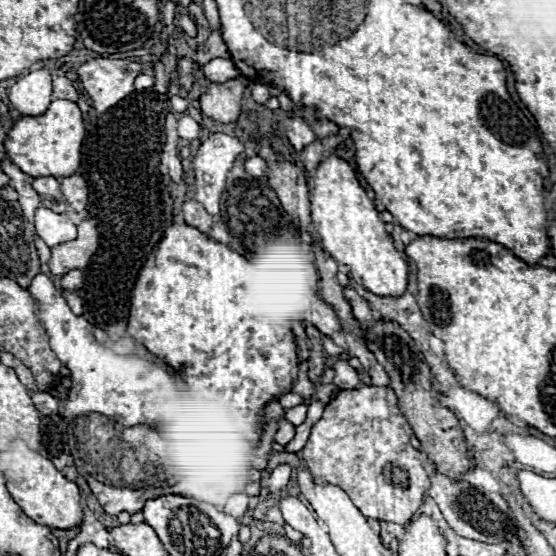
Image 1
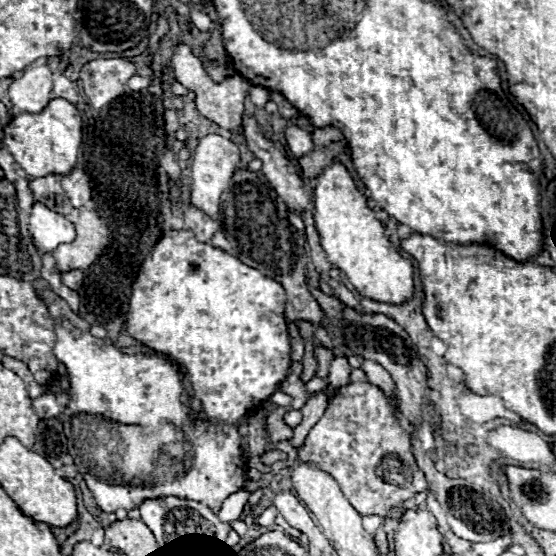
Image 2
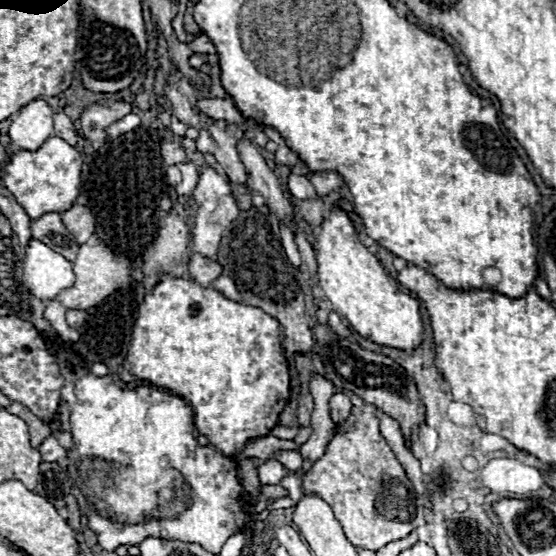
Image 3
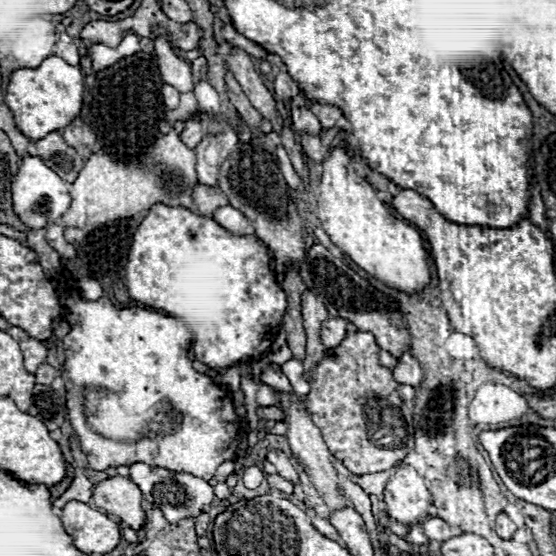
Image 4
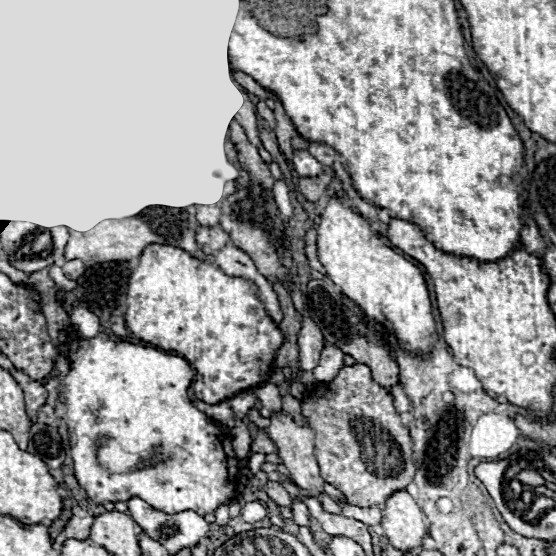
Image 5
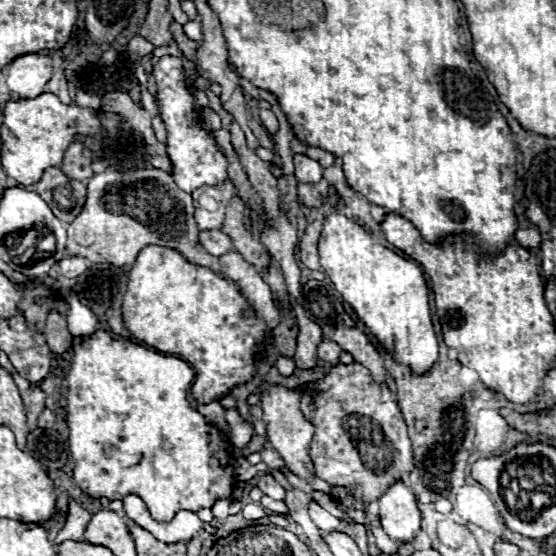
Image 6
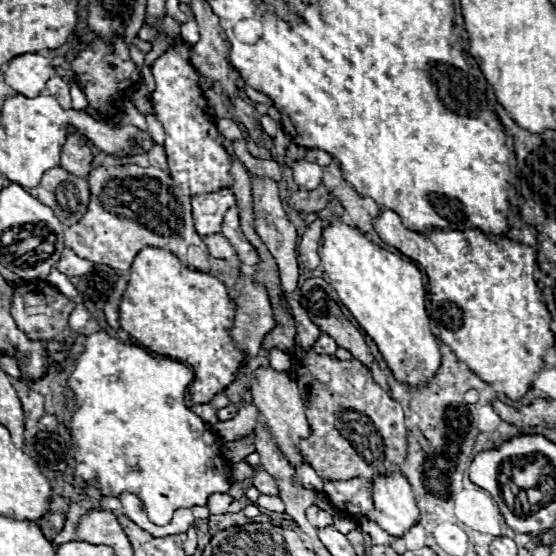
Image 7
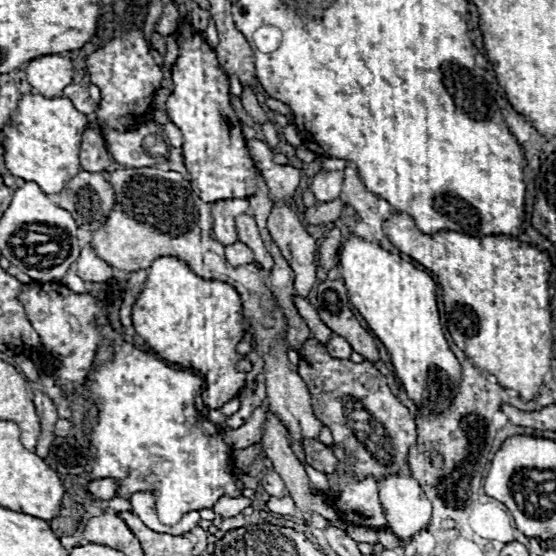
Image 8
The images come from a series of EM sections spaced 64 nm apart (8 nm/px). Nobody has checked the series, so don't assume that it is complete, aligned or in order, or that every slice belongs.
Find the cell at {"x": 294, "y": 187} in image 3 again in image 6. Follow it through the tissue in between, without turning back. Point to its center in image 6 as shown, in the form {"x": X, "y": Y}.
{"x": 308, "y": 171}

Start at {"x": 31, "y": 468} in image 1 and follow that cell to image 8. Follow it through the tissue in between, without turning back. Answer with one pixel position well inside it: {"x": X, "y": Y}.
{"x": 19, "y": 481}

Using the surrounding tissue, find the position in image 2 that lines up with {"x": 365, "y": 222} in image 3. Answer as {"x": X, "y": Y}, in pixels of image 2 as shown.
{"x": 364, "y": 185}

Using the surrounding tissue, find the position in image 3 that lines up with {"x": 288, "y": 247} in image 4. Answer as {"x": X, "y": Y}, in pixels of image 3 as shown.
{"x": 290, "y": 320}

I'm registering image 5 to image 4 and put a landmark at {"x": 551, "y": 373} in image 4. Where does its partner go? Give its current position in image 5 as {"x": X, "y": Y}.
{"x": 552, "y": 405}

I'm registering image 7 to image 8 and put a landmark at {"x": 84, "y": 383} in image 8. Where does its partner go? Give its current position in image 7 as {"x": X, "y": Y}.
{"x": 68, "y": 380}

